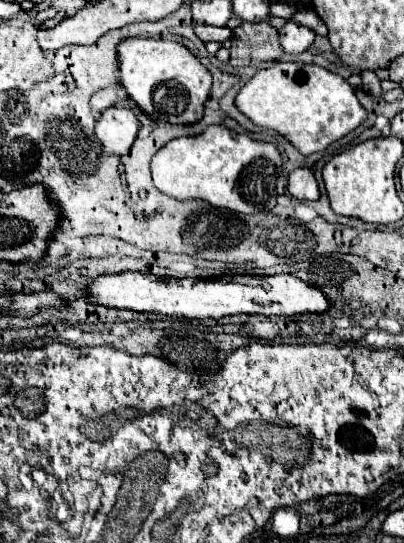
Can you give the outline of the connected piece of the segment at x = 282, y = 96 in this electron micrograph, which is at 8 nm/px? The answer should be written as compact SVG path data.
M299 61L277 63L275 67L257 71L237 93L235 105L257 127L283 135L305 157L345 137L367 117L367 111L355 97L355 89L343 77L315 63Z

